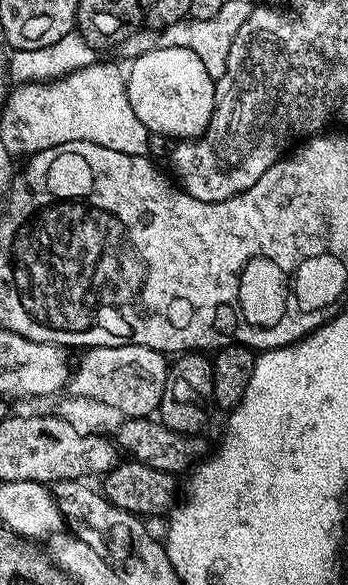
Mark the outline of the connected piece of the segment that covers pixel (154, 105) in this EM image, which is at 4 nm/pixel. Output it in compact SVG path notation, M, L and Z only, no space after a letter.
M148 48L148 52L139 57L136 55L130 61L131 72L129 68L125 76L133 114L141 118L148 133L156 136L170 136L179 142L202 136L215 105L215 81L205 70L205 64L193 54L193 50Z

